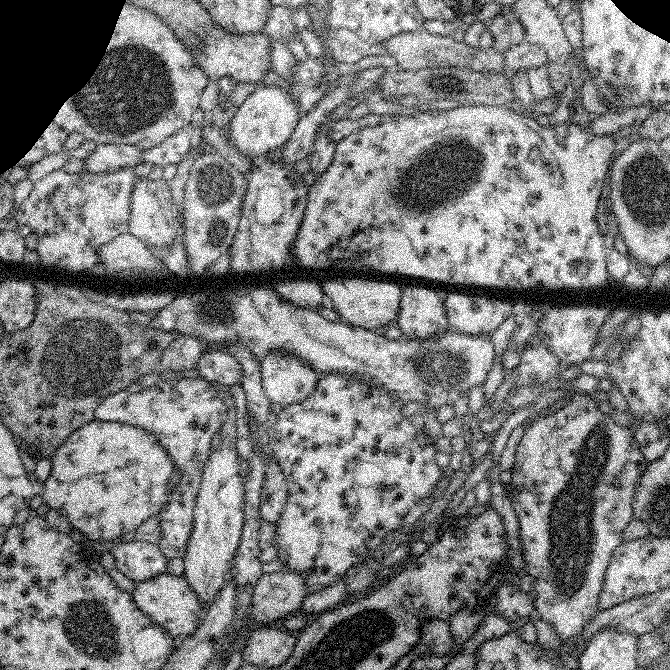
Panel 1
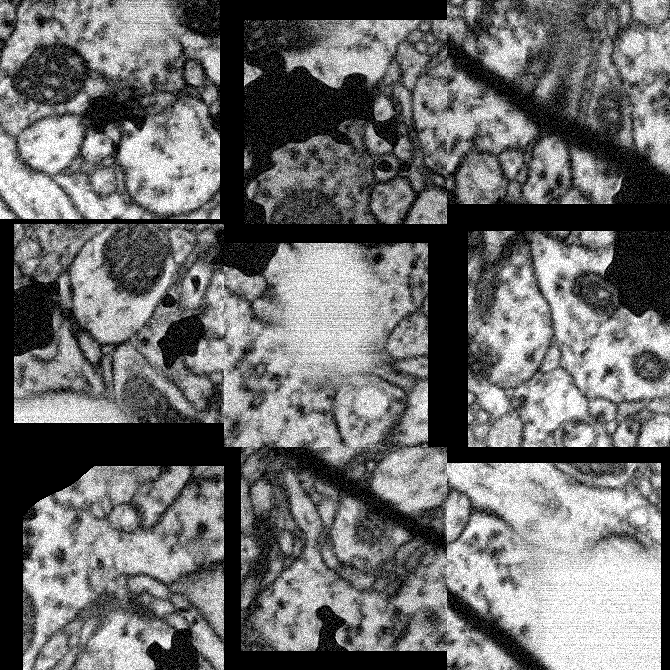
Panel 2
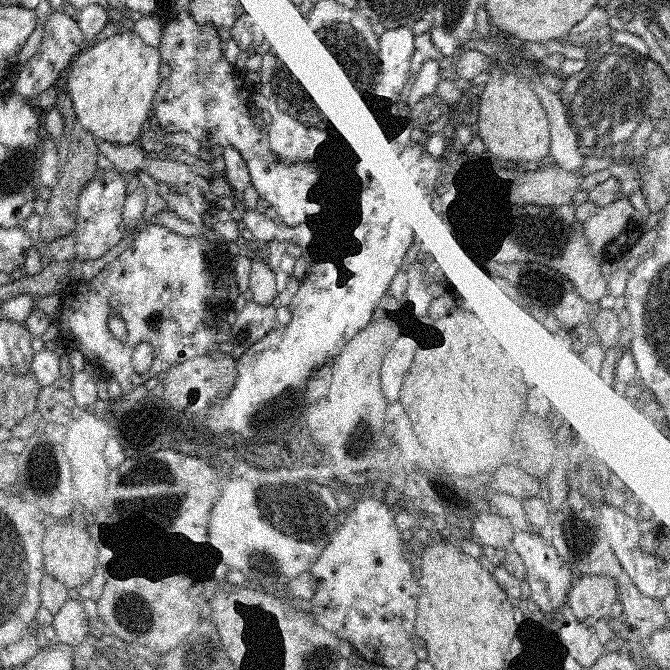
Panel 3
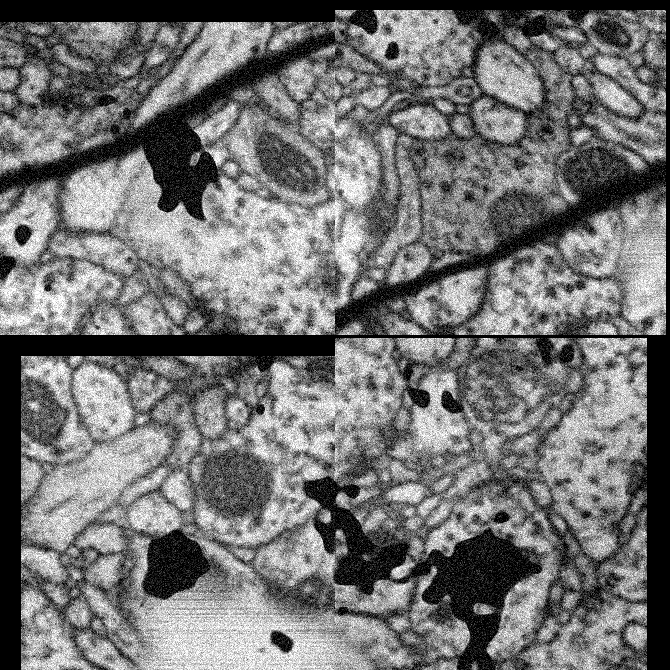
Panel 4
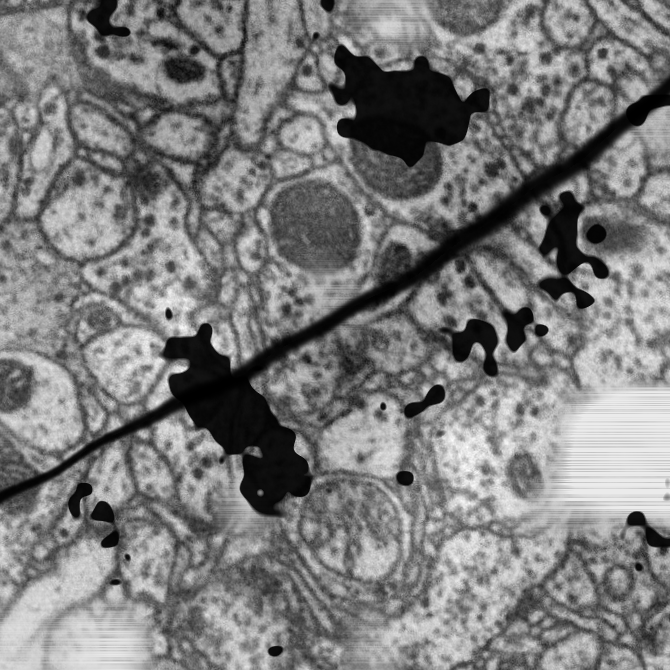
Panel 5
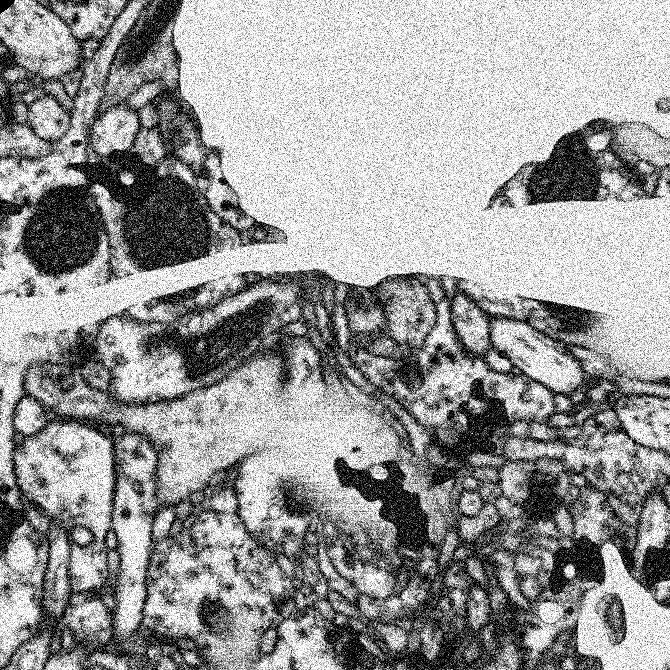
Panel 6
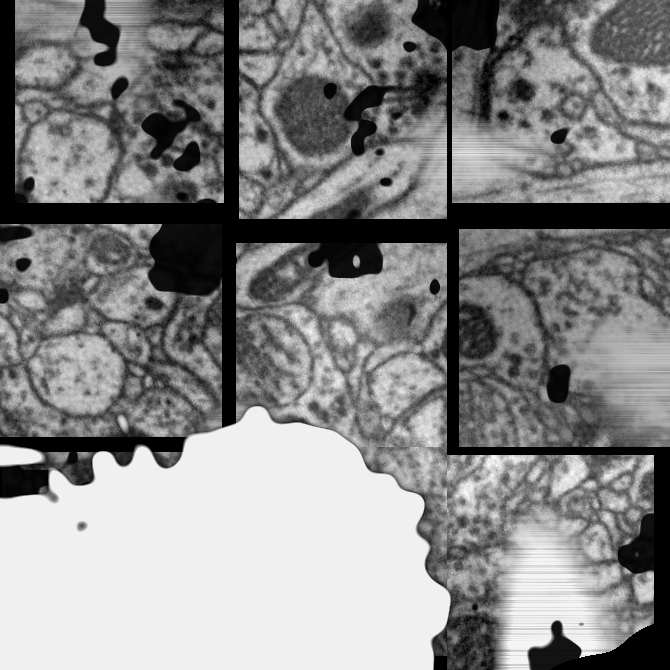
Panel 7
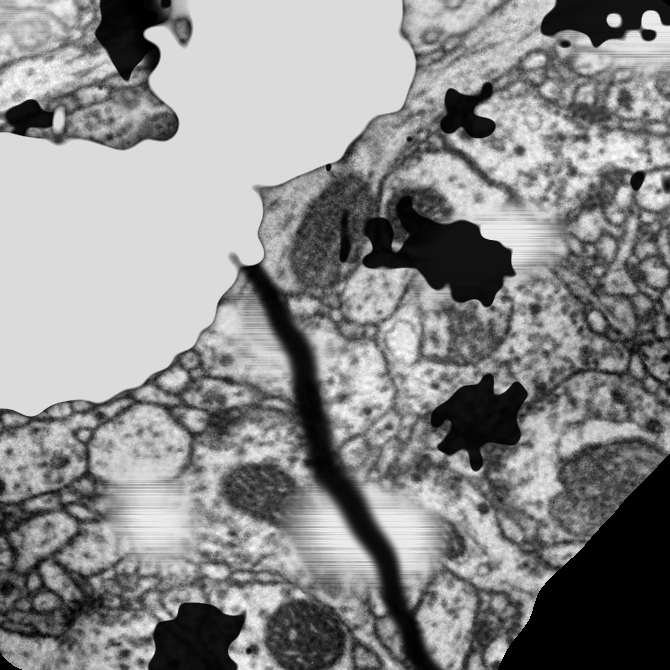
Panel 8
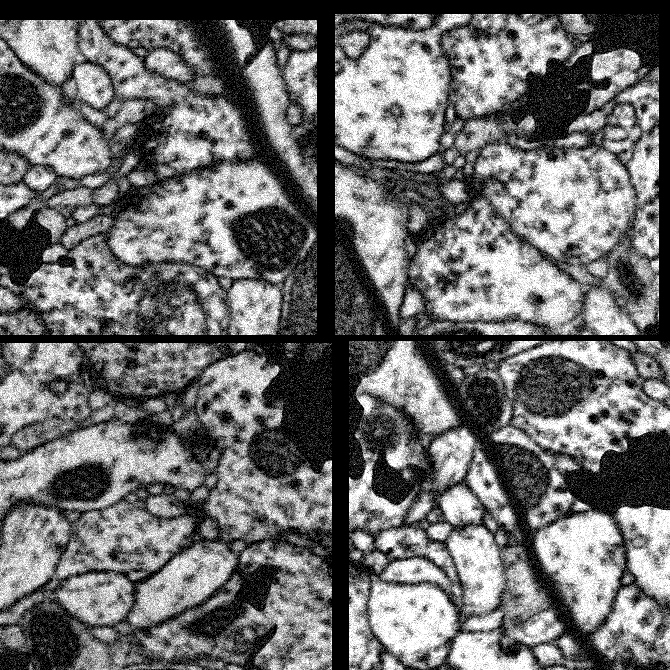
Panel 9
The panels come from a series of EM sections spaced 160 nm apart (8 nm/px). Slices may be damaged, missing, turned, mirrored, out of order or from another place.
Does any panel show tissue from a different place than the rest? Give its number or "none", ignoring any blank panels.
3

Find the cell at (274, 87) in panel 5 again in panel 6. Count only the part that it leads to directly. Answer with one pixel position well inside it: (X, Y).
(37, 38)

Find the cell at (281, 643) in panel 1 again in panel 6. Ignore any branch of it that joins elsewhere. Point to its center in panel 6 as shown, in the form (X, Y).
(112, 134)

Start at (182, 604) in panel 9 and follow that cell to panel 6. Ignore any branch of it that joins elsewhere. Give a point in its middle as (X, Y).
(544, 360)

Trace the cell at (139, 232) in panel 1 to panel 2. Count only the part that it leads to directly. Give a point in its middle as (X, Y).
(215, 355)

